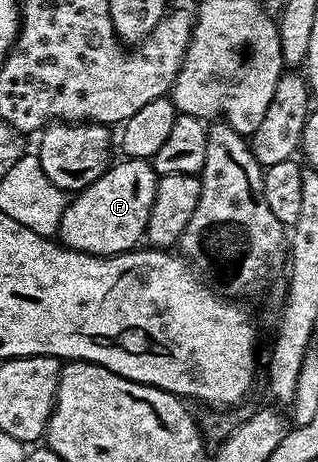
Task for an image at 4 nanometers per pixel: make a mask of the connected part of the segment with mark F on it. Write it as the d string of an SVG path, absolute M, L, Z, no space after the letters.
M123 158L121 162L115 162L99 179L92 181L88 189L77 192L67 202L64 217L60 217L57 234L63 247L70 247L73 251L83 251L89 255L119 255L135 250L143 242L148 225L148 213L152 213L152 201L156 201L156 185L160 177L154 171L151 160Z

